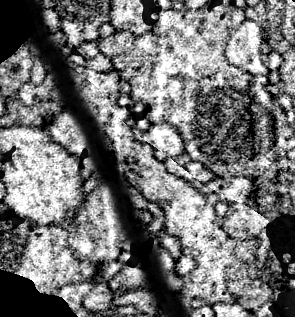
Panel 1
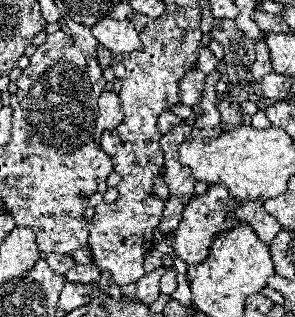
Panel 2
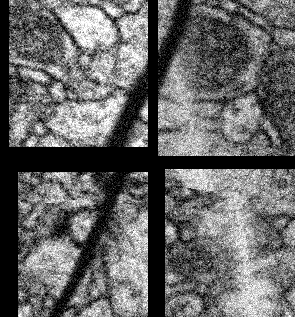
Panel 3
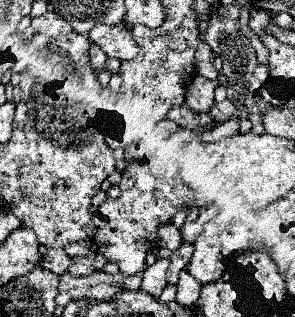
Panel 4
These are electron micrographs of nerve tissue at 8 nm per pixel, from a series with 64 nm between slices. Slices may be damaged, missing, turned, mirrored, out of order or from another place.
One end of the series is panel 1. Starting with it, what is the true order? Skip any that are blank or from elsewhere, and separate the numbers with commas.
1, 3, 2, 4

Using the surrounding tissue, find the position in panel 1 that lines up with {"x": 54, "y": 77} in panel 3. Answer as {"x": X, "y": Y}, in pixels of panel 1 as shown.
{"x": 64, "y": 28}

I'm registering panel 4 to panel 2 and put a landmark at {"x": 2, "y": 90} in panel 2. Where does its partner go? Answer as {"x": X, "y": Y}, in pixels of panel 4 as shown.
{"x": 4, "y": 84}

